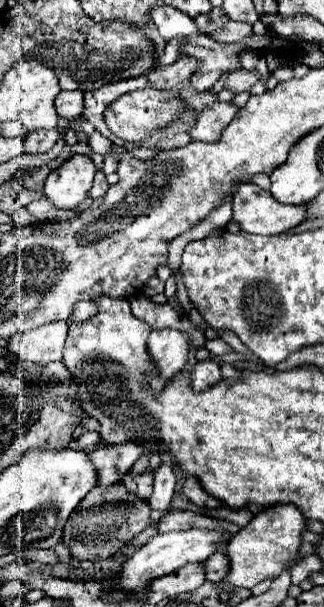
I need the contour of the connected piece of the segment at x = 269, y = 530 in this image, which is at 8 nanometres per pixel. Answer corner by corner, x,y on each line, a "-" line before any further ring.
273,506
273,510
265,510
255,514
255,518
237,532
227,546
227,556
231,560
231,570
221,582
223,590
231,590
235,586
253,588
263,580
275,580
283,570
291,570
301,562
301,544
303,532
307,530
307,520
297,506

